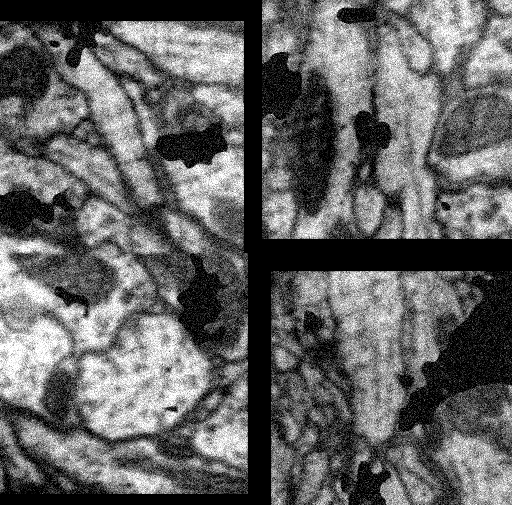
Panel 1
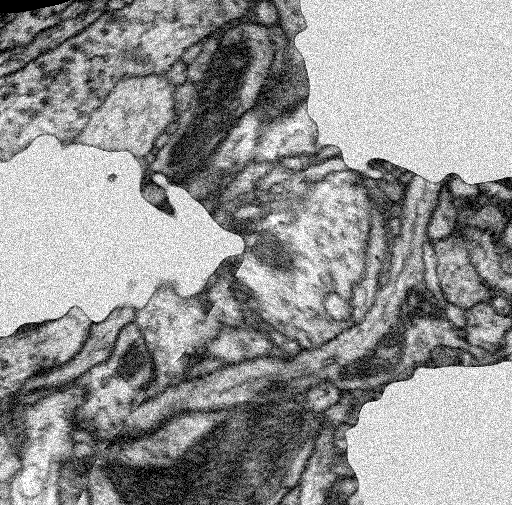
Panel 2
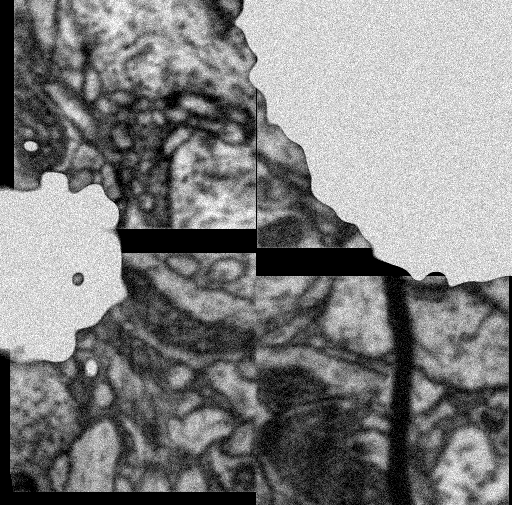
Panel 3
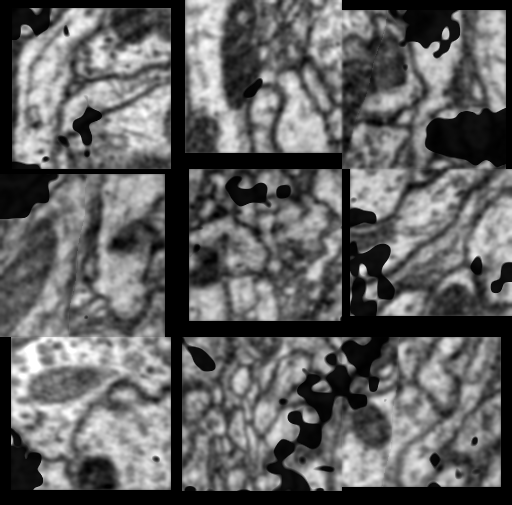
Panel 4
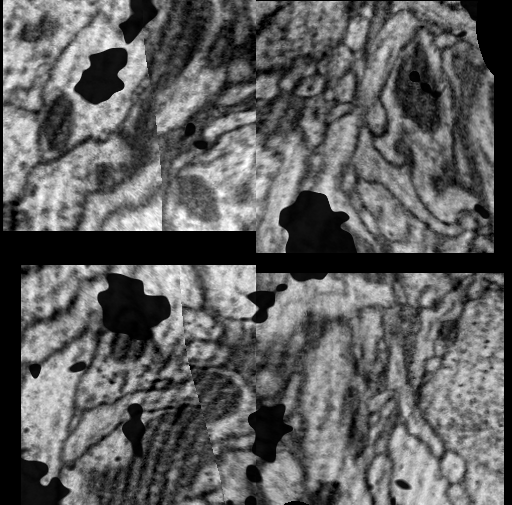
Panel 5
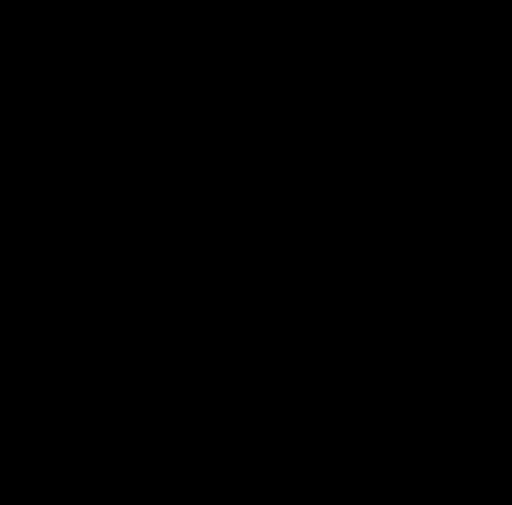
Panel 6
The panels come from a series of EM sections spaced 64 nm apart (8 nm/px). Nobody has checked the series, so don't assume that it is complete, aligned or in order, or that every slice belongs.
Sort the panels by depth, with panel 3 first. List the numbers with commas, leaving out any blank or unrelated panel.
3, 2, 5, 4, 1

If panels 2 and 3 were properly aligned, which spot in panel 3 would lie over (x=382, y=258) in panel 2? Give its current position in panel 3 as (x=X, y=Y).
(x=160, y=222)

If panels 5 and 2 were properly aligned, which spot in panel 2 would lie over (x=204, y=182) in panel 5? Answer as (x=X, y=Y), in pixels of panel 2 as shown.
(x=274, y=235)

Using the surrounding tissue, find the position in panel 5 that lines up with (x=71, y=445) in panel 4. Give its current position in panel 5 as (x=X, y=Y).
(x=43, y=94)

